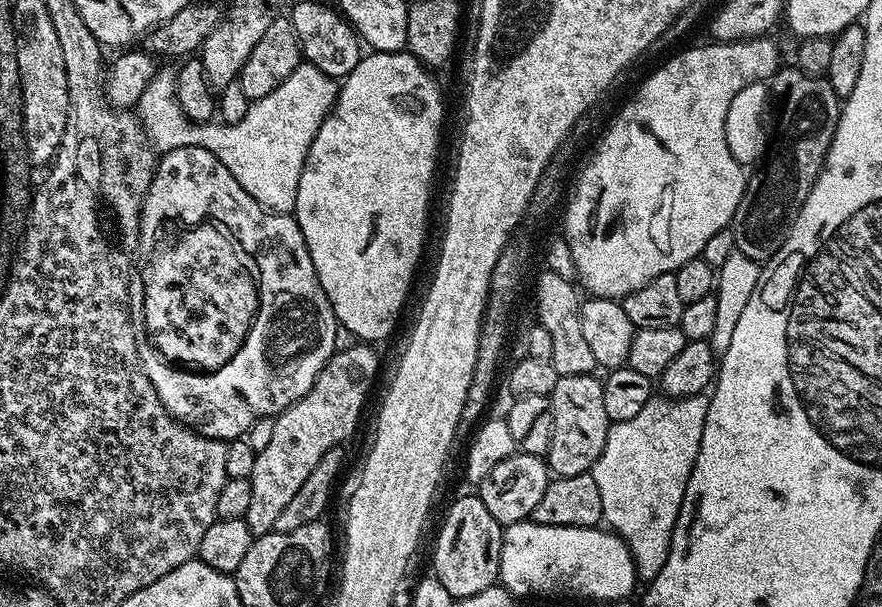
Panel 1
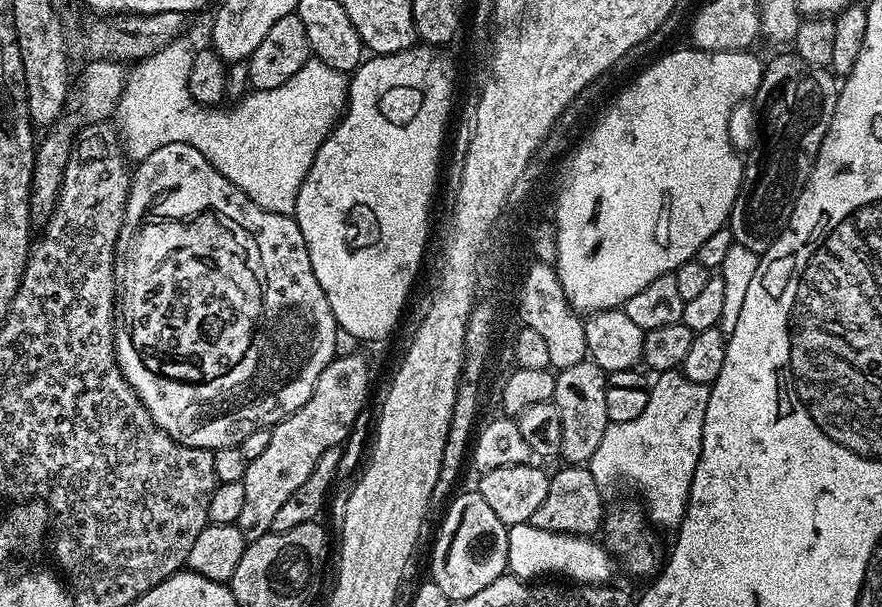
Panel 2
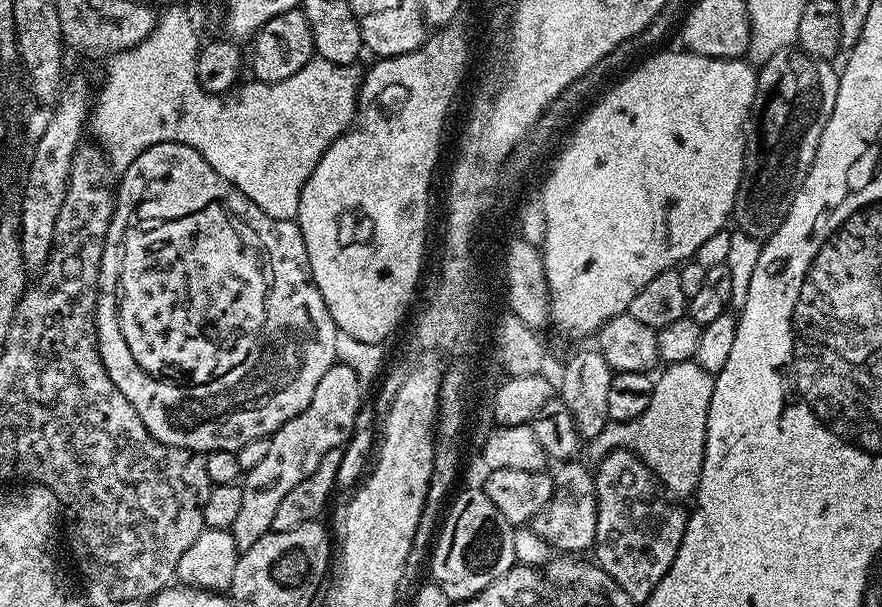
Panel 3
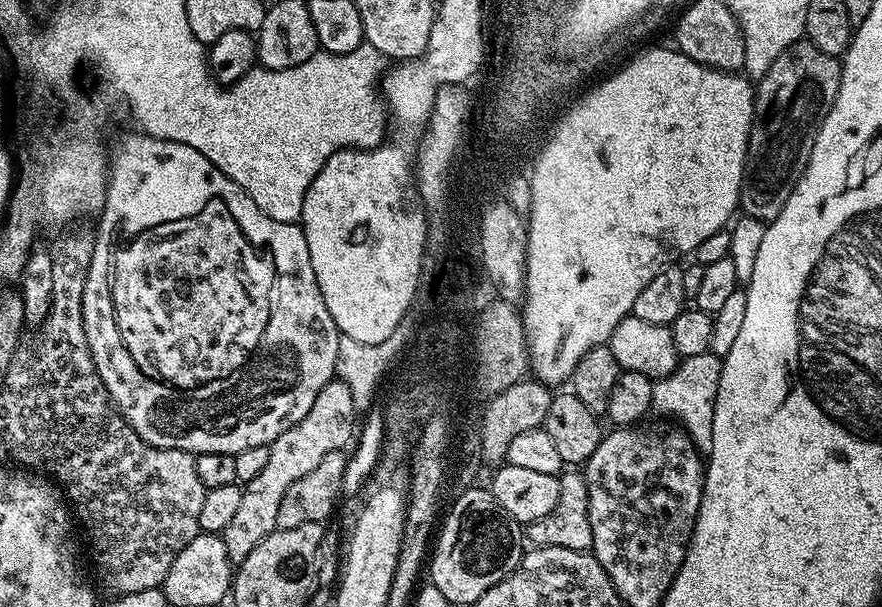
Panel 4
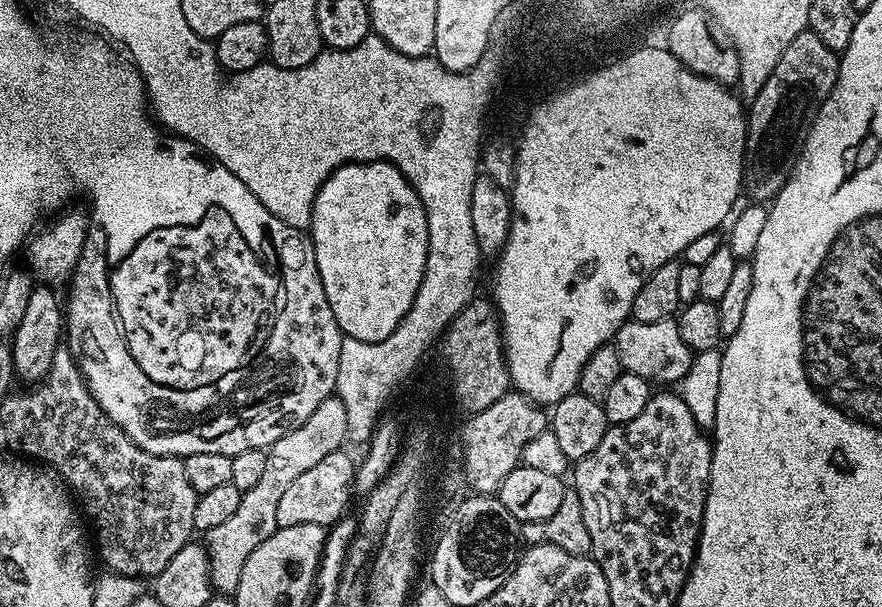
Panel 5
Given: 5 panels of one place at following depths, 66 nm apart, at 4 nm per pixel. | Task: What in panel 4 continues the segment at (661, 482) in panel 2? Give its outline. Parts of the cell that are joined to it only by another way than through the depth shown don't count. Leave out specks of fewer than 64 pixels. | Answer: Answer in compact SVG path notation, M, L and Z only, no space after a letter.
M710 350L702 354L685 357L670 375L664 376L652 385L652 407L658 413L676 418L682 425L681 429L691 439L697 451L707 454L712 450L714 406L717 402L718 382L721 381L721 357Z

